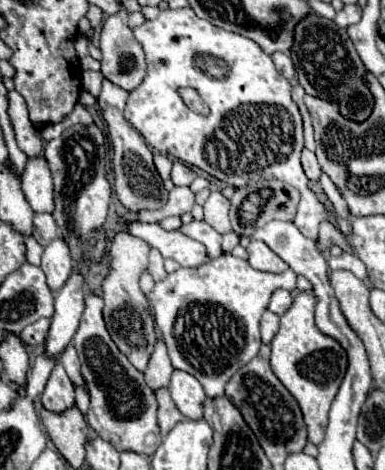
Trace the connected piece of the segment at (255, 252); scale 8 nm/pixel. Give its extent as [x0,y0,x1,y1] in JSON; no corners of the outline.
[247,240,289,274]

